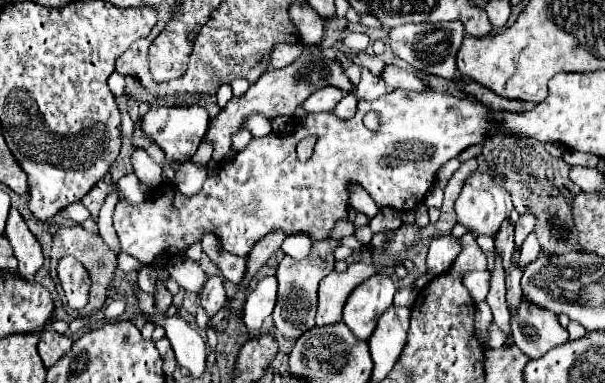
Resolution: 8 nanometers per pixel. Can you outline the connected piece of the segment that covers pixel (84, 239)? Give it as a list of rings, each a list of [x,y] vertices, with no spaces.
[[[74,225],[74,227],[60,227],[60,229],[54,233],[52,251],[50,251],[50,274],[56,284],[56,291],[62,300],[64,308],[68,312],[68,305],[56,271],[59,259],[62,255],[72,255],[76,261],[80,261],[80,263],[84,265],[84,269],[88,271],[90,279],[92,279],[92,285],[90,285],[90,299],[88,299],[86,307],[84,307],[83,310],[79,310],[79,315],[74,317],[88,317],[88,315],[94,315],[94,313],[104,305],[104,301],[106,301],[106,291],[108,291],[108,287],[112,285],[114,269],[116,269],[116,253],[102,241],[102,237],[94,237],[94,235],[86,233],[80,225]]]

